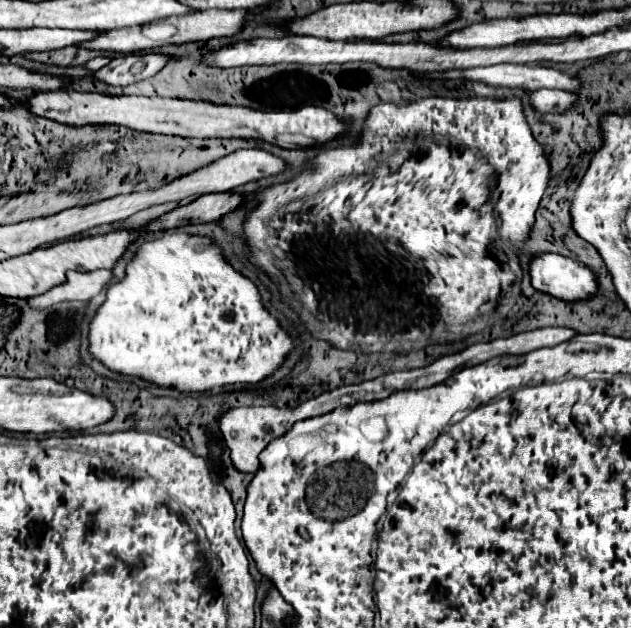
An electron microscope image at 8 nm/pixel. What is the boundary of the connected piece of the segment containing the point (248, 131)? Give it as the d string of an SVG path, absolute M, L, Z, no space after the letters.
M76 90L60 92L40 92L26 102L26 106L44 118L68 124L68 126L86 126L86 124L120 124L140 132L154 134L176 134L190 138L260 138L282 148L312 146L318 142L328 142L342 134L344 124L324 112L324 108L300 108L296 112L260 112L244 106L214 106L194 100L176 100L176 98L144 98L144 96L104 96L88 94Z

